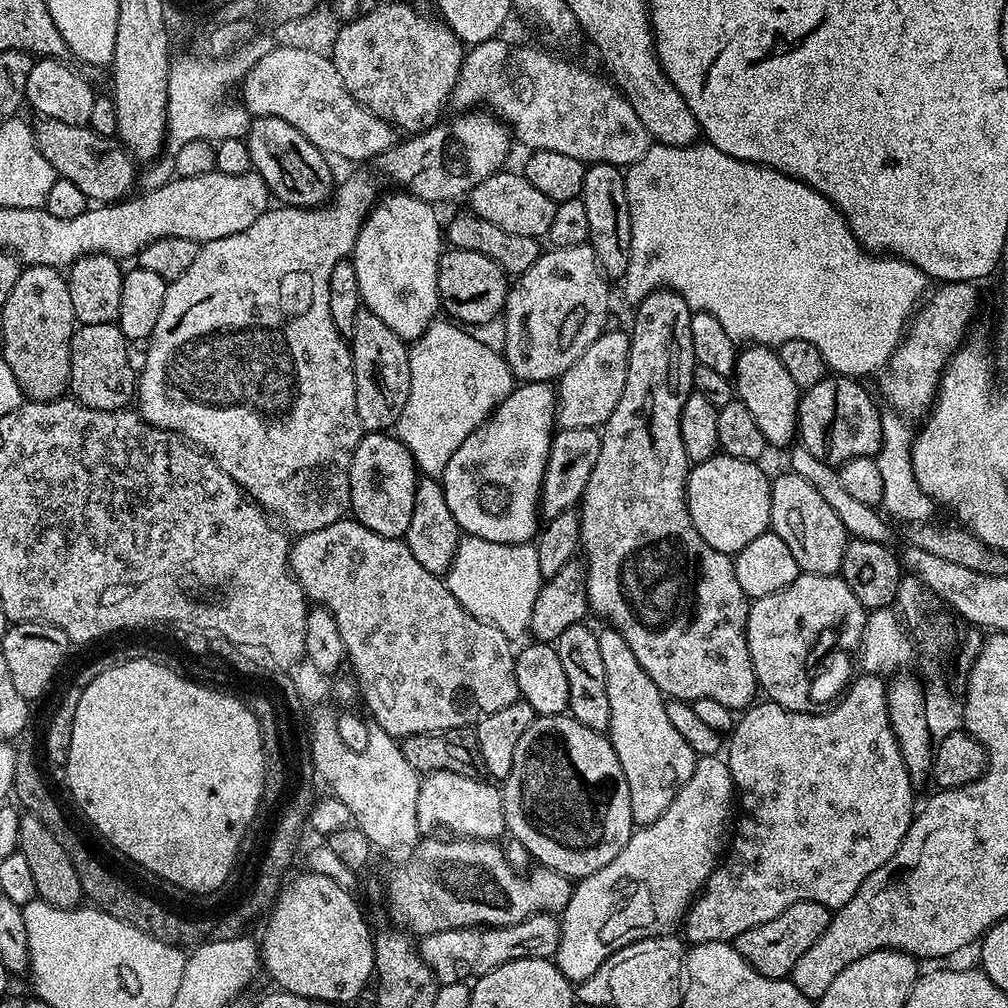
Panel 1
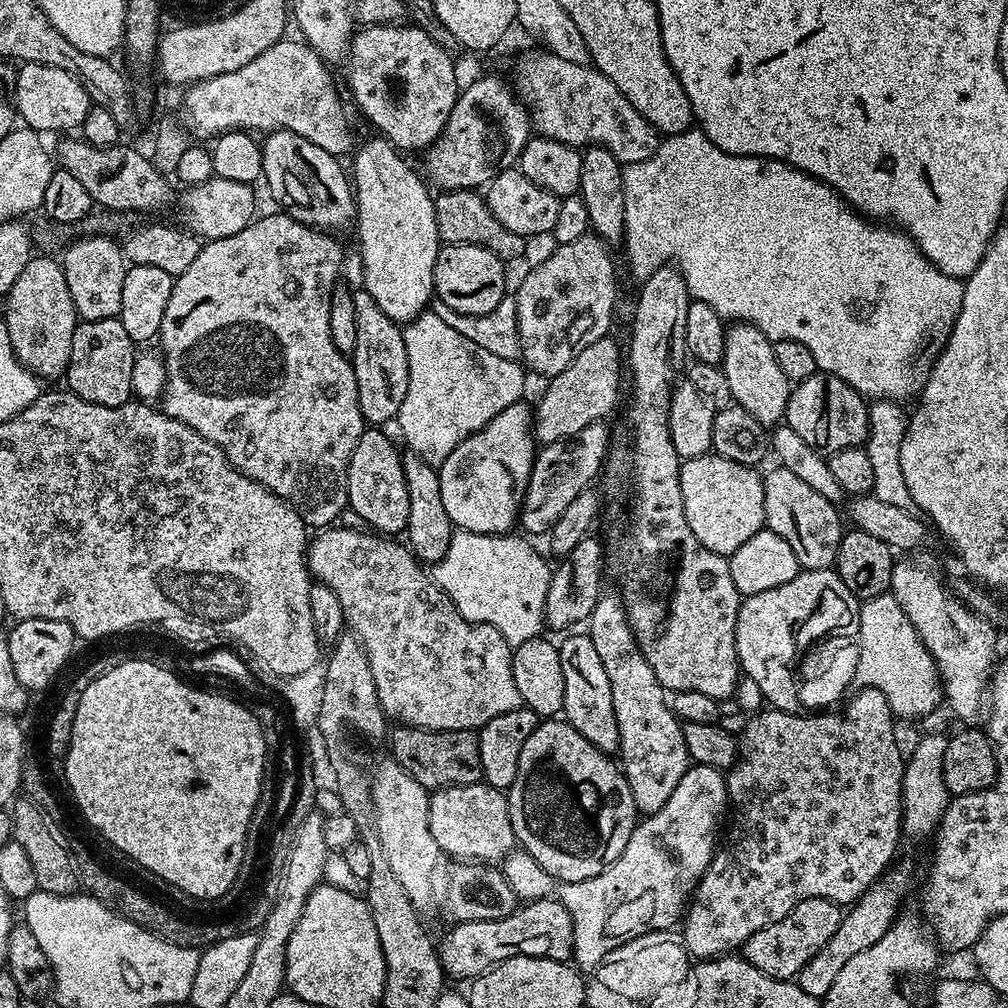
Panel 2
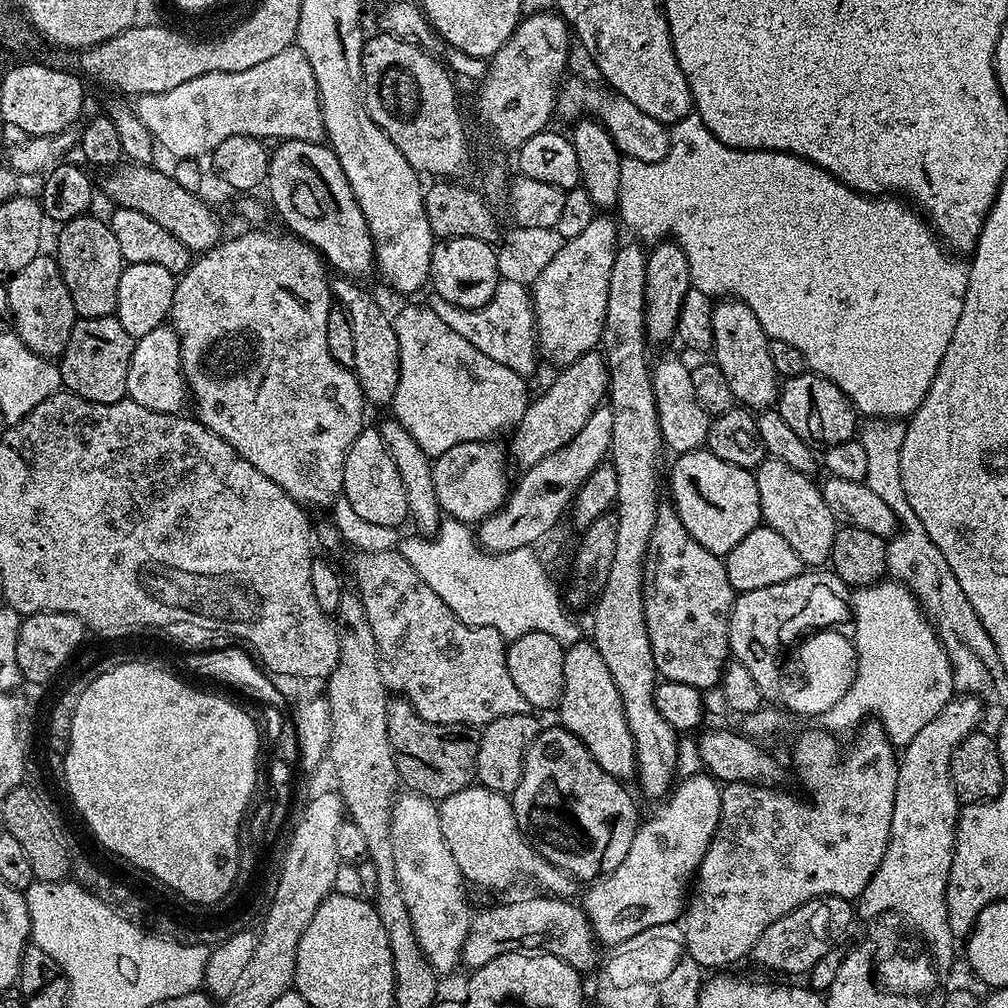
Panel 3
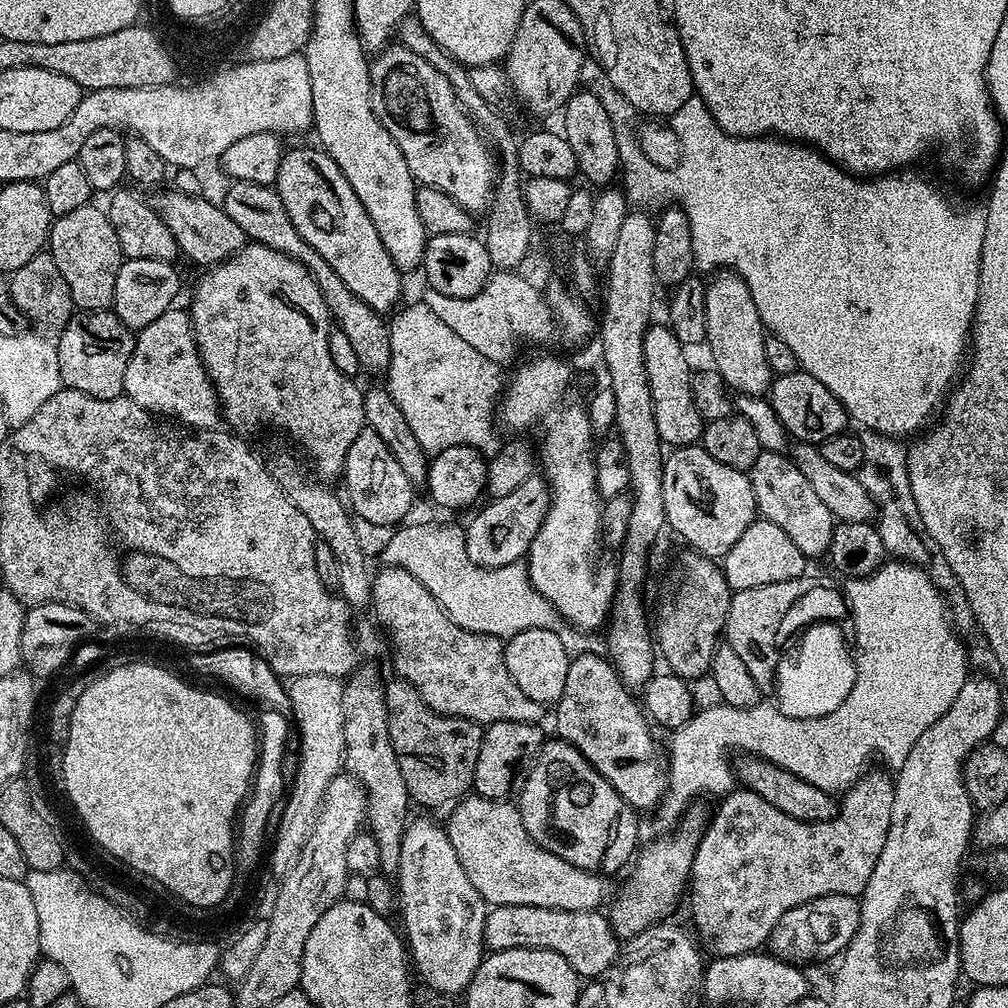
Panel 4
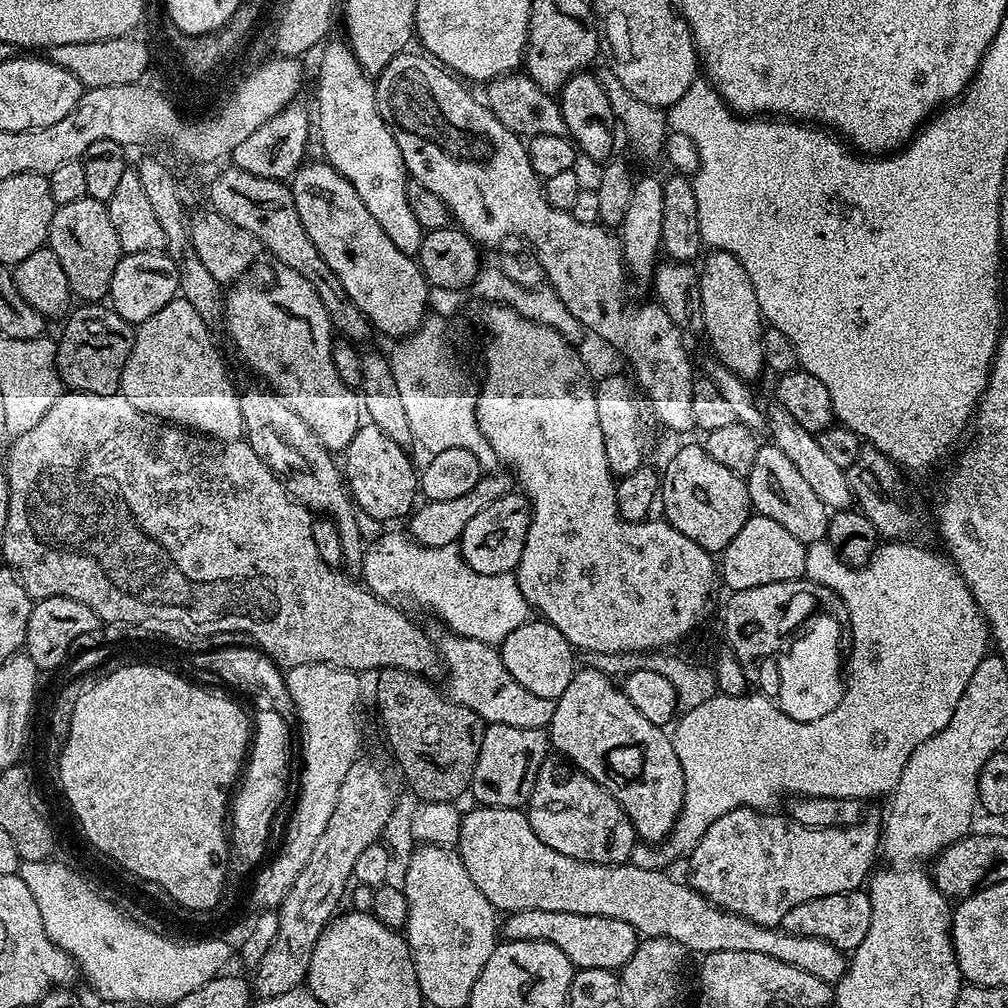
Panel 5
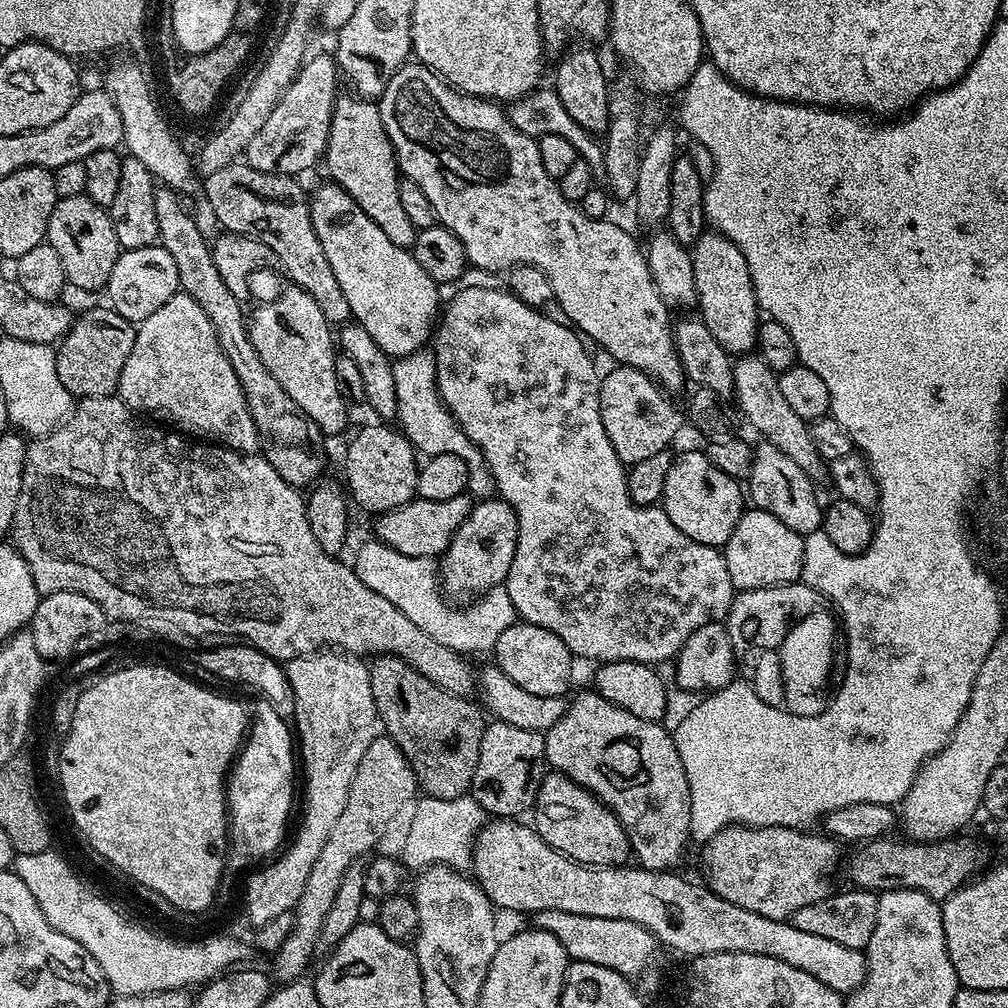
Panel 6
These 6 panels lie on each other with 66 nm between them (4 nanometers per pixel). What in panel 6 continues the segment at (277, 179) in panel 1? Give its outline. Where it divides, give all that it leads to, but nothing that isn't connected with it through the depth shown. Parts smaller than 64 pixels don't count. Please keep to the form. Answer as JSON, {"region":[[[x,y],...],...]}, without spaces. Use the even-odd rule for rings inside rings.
{"region":[[[335,182],[327,183],[313,196],[311,193],[308,209],[314,234],[322,242],[322,254],[326,254],[334,278],[342,286],[346,302],[350,302],[352,320],[370,330],[370,338],[390,357],[421,351],[433,335],[442,308],[437,284],[418,266],[409,249],[386,238],[386,233],[350,198],[345,188]]]}

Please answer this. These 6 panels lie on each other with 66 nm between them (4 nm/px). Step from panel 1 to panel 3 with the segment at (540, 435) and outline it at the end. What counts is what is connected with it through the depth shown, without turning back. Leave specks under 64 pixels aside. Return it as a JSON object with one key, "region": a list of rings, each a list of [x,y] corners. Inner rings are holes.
{"region":[[[475,440],[474,442],[462,442],[458,446],[450,446],[446,454],[435,457],[432,469],[434,470],[434,490],[438,490],[438,502],[441,513],[453,520],[460,520],[469,526],[479,525],[481,520],[487,516],[493,516],[499,508],[504,506],[510,491],[510,480],[508,484],[508,468],[506,463],[506,452],[496,445],[496,442],[485,442]]]}

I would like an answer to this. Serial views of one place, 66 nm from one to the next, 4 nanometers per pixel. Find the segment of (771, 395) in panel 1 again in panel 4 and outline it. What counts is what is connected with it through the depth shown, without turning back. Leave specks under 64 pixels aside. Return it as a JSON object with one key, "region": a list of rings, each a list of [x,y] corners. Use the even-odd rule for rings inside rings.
{"region":[[[720,270],[707,281],[706,294],[706,348],[712,351],[711,363],[728,383],[733,393],[741,396],[764,396],[772,387],[774,373],[766,362],[766,329],[750,298],[750,286],[738,273]]]}

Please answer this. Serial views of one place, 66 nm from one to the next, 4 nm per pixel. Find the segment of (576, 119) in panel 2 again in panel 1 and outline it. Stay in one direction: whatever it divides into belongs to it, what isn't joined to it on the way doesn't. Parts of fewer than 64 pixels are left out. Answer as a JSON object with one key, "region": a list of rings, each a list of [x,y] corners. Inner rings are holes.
{"region":[[[493,38],[467,49],[460,67],[460,77],[456,80],[454,100],[464,104],[460,106],[480,106],[485,100],[489,104],[485,105],[508,125],[513,137],[525,144],[525,149],[555,150],[558,154],[578,158],[586,166],[627,166],[638,162],[652,143],[649,131],[642,125],[638,114],[634,114],[634,106],[630,106],[623,92],[603,75],[600,76],[568,60],[559,60],[540,48],[527,48],[524,44],[511,48],[504,38]]]}

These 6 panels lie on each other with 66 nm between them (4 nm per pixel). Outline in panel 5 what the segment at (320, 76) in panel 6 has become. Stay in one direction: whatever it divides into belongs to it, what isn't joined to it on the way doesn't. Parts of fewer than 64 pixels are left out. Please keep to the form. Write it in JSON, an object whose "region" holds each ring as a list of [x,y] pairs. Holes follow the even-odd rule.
{"region":[[[300,102],[289,104],[287,108],[274,114],[274,118],[262,122],[262,126],[254,130],[254,134],[248,135],[242,142],[238,142],[238,146],[234,146],[230,157],[231,167],[246,170],[246,174],[254,174],[258,178],[291,181],[306,160],[304,151],[308,148],[308,116],[310,120],[309,109],[307,112]]]}

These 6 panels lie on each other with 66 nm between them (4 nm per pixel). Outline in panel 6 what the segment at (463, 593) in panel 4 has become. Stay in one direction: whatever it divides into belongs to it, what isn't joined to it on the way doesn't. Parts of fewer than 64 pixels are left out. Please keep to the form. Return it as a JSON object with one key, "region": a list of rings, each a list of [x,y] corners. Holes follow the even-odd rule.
{"region":[[[369,538],[356,552],[354,567],[358,578],[374,590],[374,594],[382,594],[386,602],[394,602],[414,626],[426,630],[437,642],[442,642],[450,650],[461,654],[468,652],[491,653],[496,647],[498,637],[502,630],[506,630],[517,623],[516,607],[510,600],[507,587],[489,588],[483,593],[482,598],[473,608],[463,612],[460,608],[451,608],[444,599],[442,591],[442,576],[438,571],[438,564],[433,557],[414,558],[400,554],[380,540]]]}

